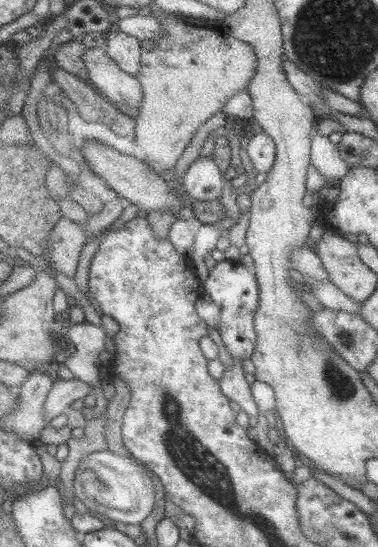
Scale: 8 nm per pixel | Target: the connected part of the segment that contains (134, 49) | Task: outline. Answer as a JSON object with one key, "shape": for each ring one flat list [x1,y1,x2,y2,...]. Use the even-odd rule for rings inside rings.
{"shape":[[110,29,106,32,104,48,120,70,130,76,138,76,142,67,141,44,141,40,134,36]]}

